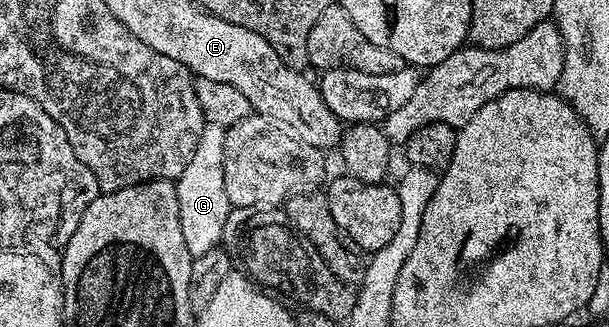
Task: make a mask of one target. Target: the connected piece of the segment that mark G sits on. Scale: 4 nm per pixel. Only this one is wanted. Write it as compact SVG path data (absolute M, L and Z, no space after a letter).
M204 123L202 136L185 171L176 181L178 188L181 232L185 246L193 258L204 255L220 245L224 224L231 209L225 193L224 150L226 127Z

